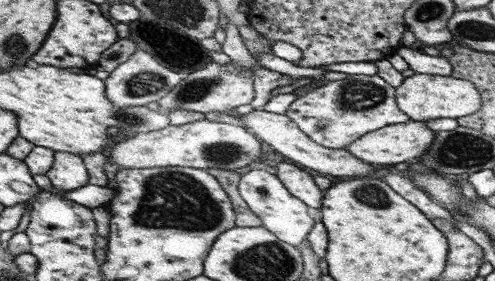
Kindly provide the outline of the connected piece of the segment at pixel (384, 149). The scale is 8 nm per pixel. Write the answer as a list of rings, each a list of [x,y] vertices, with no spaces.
[[[408,120],[407,122],[400,122],[390,124],[380,129],[370,131],[366,135],[358,137],[348,145],[346,151],[354,155],[357,159],[365,161],[369,164],[376,165],[392,165],[403,162],[418,161],[422,158],[428,148],[432,146],[436,131],[434,131],[426,122]]]

